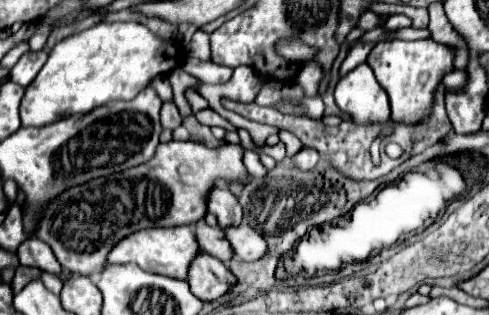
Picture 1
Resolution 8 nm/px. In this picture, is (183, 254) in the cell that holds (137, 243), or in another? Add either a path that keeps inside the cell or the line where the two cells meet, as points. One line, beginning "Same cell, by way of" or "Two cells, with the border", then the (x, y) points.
Same cell, by way of (160, 246)

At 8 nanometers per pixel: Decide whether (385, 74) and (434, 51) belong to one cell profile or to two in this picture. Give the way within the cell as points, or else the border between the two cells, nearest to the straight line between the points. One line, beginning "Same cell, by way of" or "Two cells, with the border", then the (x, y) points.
Same cell, by way of (408, 61)

